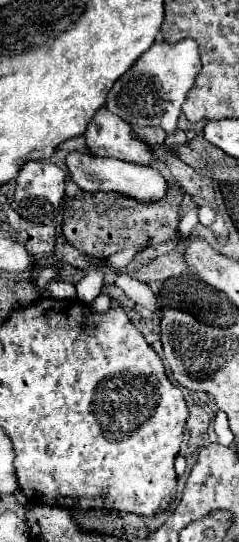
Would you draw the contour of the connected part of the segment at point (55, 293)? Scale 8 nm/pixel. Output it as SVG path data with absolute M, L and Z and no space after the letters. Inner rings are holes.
M51 281L49 285L49 291L51 291L51 297L55 299L77 299L77 291L75 291L75 285L73 283L65 283L65 281Z

